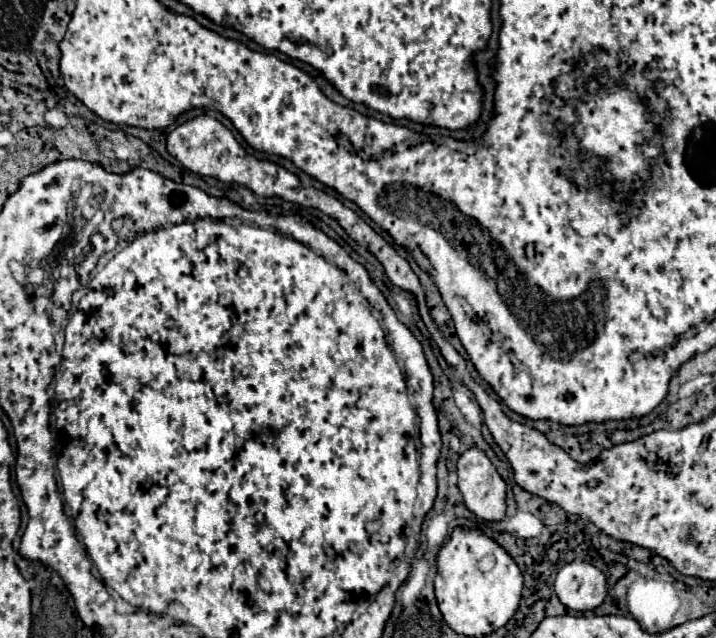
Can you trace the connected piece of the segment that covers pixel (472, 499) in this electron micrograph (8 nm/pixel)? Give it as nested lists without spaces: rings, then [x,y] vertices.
[[[479,448],[465,450],[457,460],[457,484],[465,500],[465,506],[485,522],[499,522],[507,510],[507,484],[501,474],[495,470],[491,460]]]

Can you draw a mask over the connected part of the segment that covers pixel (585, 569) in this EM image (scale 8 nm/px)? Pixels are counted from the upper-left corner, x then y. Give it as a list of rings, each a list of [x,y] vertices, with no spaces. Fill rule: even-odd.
[[[571,562],[557,572],[555,592],[567,608],[589,612],[603,604],[607,596],[607,578],[589,562]]]

